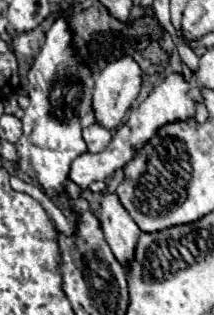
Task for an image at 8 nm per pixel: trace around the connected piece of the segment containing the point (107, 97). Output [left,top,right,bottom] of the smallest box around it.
[92,56,142,130]

